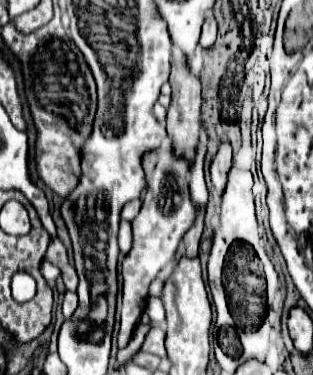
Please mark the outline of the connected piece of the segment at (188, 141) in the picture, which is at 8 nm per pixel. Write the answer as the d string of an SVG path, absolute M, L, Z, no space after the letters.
M183 60L173 66L169 84L173 92L167 110L167 134L173 138L175 150L183 152L183 156L191 160L199 142L201 82Z

